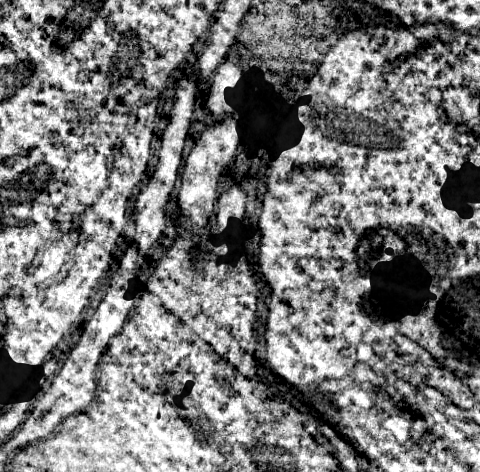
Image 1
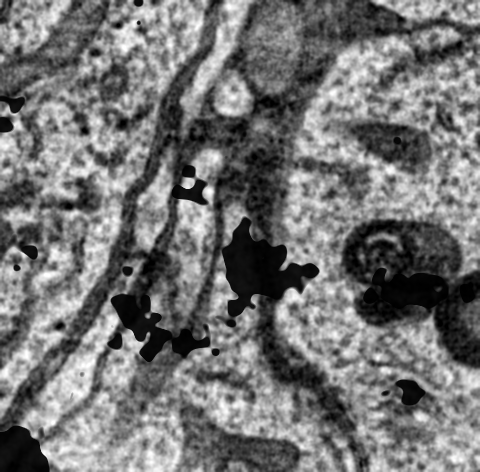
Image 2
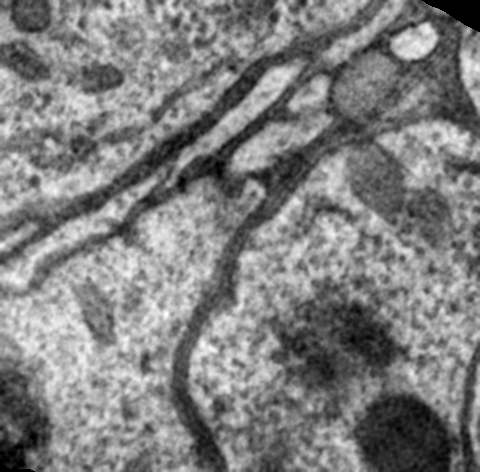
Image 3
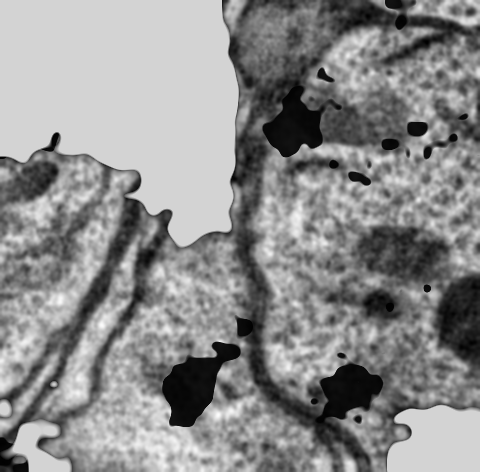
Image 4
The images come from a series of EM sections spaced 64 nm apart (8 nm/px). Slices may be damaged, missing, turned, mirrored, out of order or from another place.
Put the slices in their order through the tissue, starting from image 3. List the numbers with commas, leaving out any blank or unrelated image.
3, 4, 1, 2

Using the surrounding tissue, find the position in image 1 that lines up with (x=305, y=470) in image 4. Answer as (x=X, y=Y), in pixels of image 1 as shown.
(x=305, y=470)

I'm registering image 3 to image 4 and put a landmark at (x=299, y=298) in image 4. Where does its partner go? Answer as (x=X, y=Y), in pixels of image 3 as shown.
(x=256, y=320)

